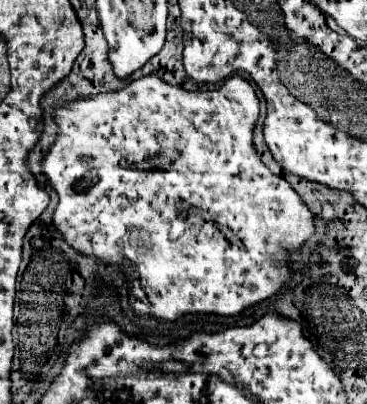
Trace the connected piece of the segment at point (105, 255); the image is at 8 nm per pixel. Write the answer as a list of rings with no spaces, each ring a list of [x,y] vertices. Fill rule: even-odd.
[[[146,75],[134,79],[124,89],[78,97],[60,107],[54,107],[58,135],[50,151],[44,153],[42,157],[44,175],[48,177],[50,185],[56,189],[60,197],[58,207],[54,211],[54,229],[64,235],[64,241],[70,243],[70,247],[74,247],[86,257],[94,257],[98,261],[104,261],[106,265],[128,263],[128,267],[136,273],[136,279],[132,283],[140,285],[140,299],[136,299],[134,295],[130,297],[130,307],[134,309],[136,315],[152,315],[160,321],[176,321],[178,317],[192,313],[216,313],[222,317],[230,317],[242,313],[244,309],[260,301],[270,299],[290,281],[292,277],[290,257],[292,253],[300,251],[302,245],[314,235],[314,215],[308,209],[308,205],[300,199],[300,195],[290,187],[290,183],[282,175],[270,173],[270,169],[262,163],[252,143],[258,117],[260,103],[254,93],[254,87],[240,75],[232,75],[216,91],[186,91],[182,87],[168,85],[156,75]],[[200,209],[208,211],[210,219],[202,217]]]

